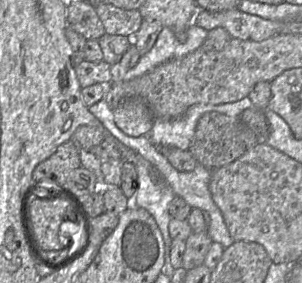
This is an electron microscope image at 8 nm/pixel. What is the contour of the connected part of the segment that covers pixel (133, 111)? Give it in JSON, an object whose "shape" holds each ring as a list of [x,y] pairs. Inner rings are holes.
{"shape":[[[139,97],[123,99],[113,104],[116,126],[127,136],[147,136],[155,122],[155,116],[147,103]]]}

